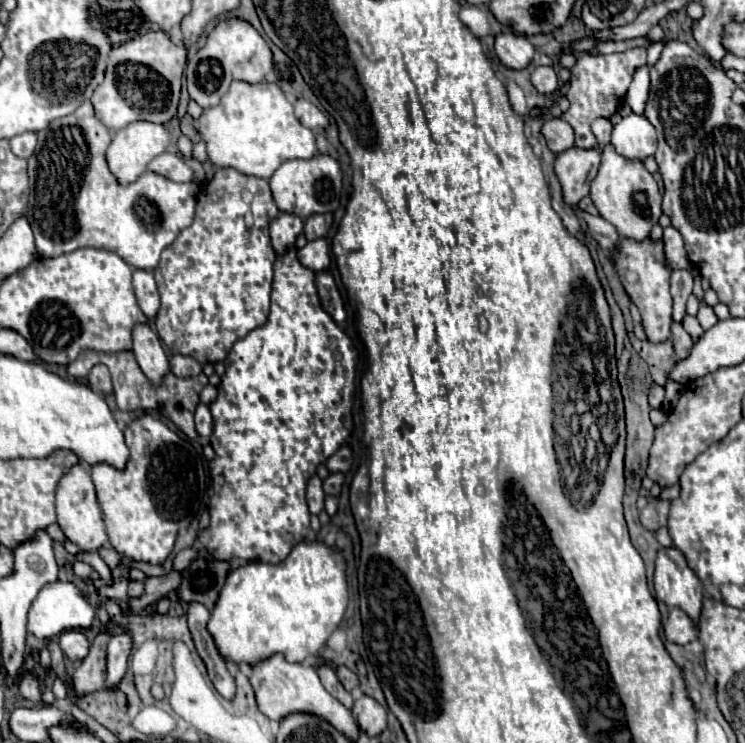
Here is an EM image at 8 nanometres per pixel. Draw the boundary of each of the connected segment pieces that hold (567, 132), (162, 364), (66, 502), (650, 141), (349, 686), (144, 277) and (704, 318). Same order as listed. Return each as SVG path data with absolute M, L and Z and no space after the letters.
M552 118L552 120L546 120L542 124L542 136L546 138L546 144L548 148L554 152L554 154L560 154L568 148L574 146L574 132L572 132L572 126L560 118Z
M148 322L144 324L134 324L132 328L132 352L142 368L142 372L148 376L148 380L152 384L160 384L162 376L166 372L170 372L170 364L168 364L168 356L166 350L158 338L158 334L148 326Z
M82 464L72 466L60 478L60 484L56 490L56 516L58 516L58 524L60 524L62 532L66 534L66 538L70 542L78 544L86 552L98 550L100 546L104 546L108 542L108 534L106 534L104 520L102 520L102 510L100 510L98 500L96 500L94 484L92 484L88 470Z
M628 114L620 124L614 126L610 142L618 154L644 160L656 152L656 128L648 122L646 116Z
M338 666L338 668L336 668L336 674L338 674L338 678L340 678L340 682L344 684L346 690L354 690L354 688L360 686L358 676L356 676L352 670L348 670L346 666Z
M136 268L132 274L132 282L134 282L134 292L140 310L146 314L148 320L152 320L160 308L160 296L154 282L154 274L150 270Z
M702 304L702 306L700 306L700 310L698 310L696 318L698 318L698 322L700 322L700 326L702 326L704 330L710 330L710 328L718 322L718 318L716 318L714 310L712 310L710 306L706 306L706 304Z

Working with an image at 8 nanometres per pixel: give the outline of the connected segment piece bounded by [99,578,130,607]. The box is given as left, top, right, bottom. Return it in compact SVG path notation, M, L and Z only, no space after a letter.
M122 578L119 581L116 581L113 585L108 586L105 585L99 589L99 593L106 598L109 599L115 599L122 603L122 605L125 607L127 606L127 588L128 588L128 582L129 579Z

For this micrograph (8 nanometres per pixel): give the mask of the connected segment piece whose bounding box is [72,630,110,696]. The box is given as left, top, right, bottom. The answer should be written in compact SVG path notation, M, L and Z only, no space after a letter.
M102 630L96 634L90 654L82 660L80 668L72 676L72 686L78 696L96 692L104 688L104 668L106 668L106 644L110 640L110 632Z

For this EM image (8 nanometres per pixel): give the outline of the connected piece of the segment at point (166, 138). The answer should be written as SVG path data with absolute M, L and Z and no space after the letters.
M138 120L128 124L126 128L118 130L112 144L106 150L106 160L110 166L110 172L118 178L120 184L130 184L134 182L142 172L146 172L148 162L162 154L166 150L166 146L170 144L170 132L164 124L154 124L154 122L146 122L146 120Z

